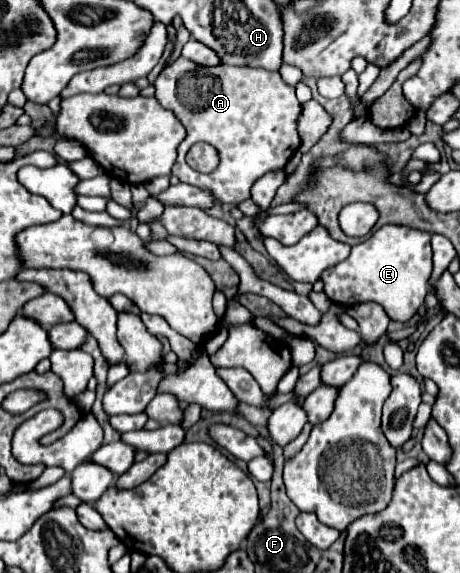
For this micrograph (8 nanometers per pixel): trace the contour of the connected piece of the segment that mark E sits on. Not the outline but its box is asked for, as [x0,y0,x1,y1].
[320,225,432,323]

